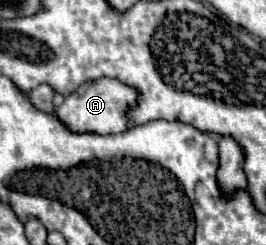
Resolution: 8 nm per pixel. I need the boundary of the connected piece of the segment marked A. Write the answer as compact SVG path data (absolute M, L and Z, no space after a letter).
M97 78L95 82L83 82L71 92L61 106L55 108L59 120L63 120L75 132L97 132L97 134L119 134L129 126L129 110L139 104L139 90L127 86L115 78Z

